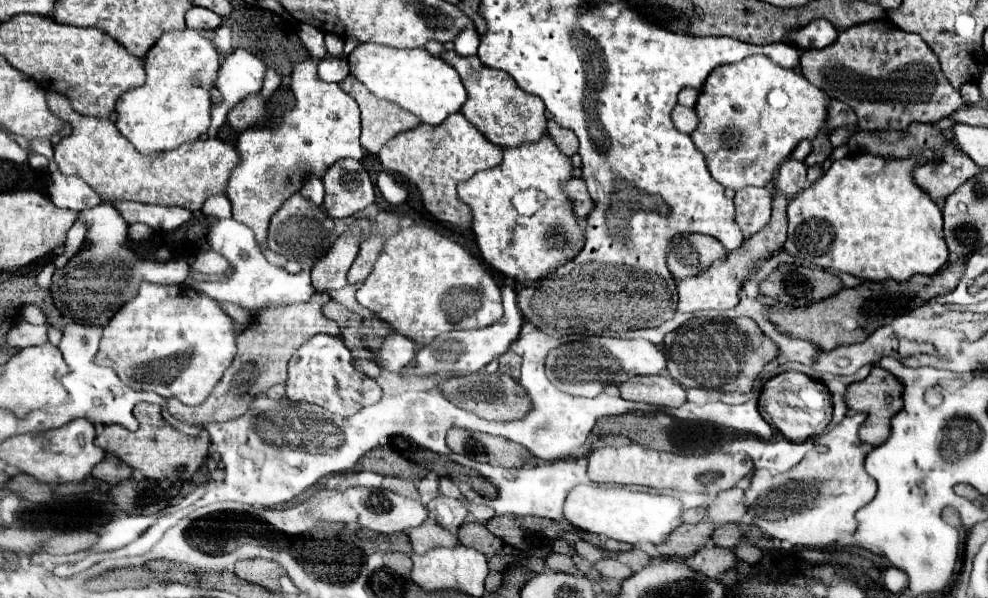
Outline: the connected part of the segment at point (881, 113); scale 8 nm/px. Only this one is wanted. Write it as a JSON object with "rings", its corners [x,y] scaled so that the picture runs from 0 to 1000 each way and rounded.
{"rings":[[[900,33],[863,43],[853,50],[839,80],[815,84],[811,90],[811,120],[821,140],[831,147],[841,164],[857,171],[861,181],[865,177],[863,187],[869,197],[867,211],[871,217],[912,217],[922,204],[948,204],[979,177],[973,154],[954,127],[944,84],[928,57],[908,50],[908,43],[904,43]]]}

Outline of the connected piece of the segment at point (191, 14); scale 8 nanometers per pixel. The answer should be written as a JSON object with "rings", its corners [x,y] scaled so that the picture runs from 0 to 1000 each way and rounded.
{"rings":[[[193,13],[189,23],[187,23],[187,40],[189,47],[199,47],[199,50],[205,50],[205,47],[222,47],[224,43],[224,30],[210,17],[210,13]]]}

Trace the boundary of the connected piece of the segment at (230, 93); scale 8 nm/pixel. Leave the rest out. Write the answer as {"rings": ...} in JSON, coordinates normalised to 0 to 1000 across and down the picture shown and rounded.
{"rings":[[[240,80],[226,97],[218,130],[218,147],[224,154],[226,167],[223,174],[215,177],[214,211],[210,217],[212,231],[220,227],[220,217],[226,211],[230,187],[242,167],[264,151],[266,120],[268,107],[246,80]]]}

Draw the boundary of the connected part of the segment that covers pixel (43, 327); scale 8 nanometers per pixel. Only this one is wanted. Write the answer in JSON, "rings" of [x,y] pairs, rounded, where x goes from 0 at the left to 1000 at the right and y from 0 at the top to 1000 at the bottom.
{"rings":[[[21,535],[19,542],[15,542],[9,559],[7,559],[7,572],[9,579],[15,579],[15,582],[27,582],[27,579],[37,579],[37,575],[46,575],[48,572],[48,552],[50,552],[50,542],[39,542],[39,545],[33,545],[25,535]]]}

